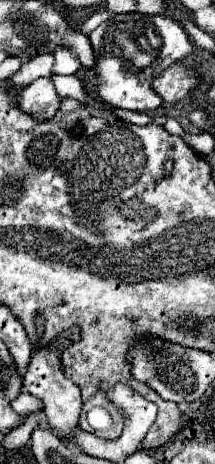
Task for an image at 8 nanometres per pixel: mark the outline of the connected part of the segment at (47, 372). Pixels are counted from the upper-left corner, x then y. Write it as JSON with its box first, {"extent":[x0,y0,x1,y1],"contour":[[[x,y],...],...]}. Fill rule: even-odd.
{"extent":[24,348,82,438],"contour":[[[50,348],[32,350],[32,360],[28,364],[28,372],[24,374],[24,388],[44,402],[44,412],[48,416],[48,424],[52,426],[52,430],[56,430],[60,434],[60,438],[68,436],[78,426],[78,418],[80,418],[80,410],[82,410],[80,388],[62,374],[62,364],[54,350],[50,350]]]}

